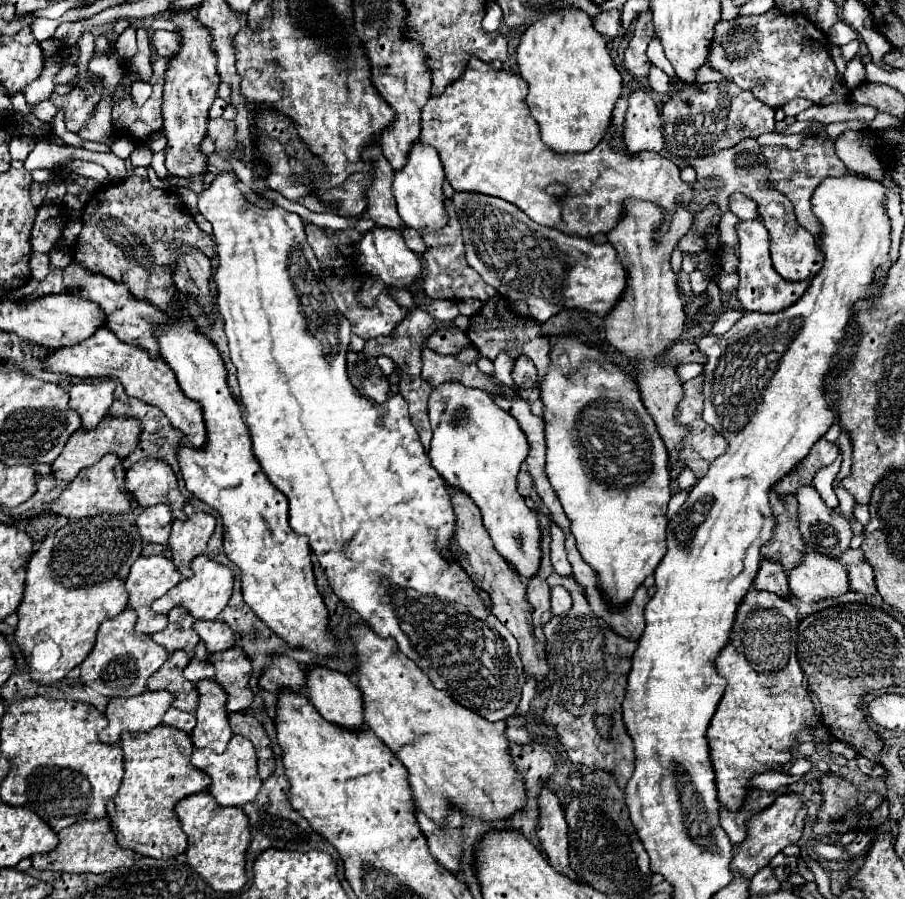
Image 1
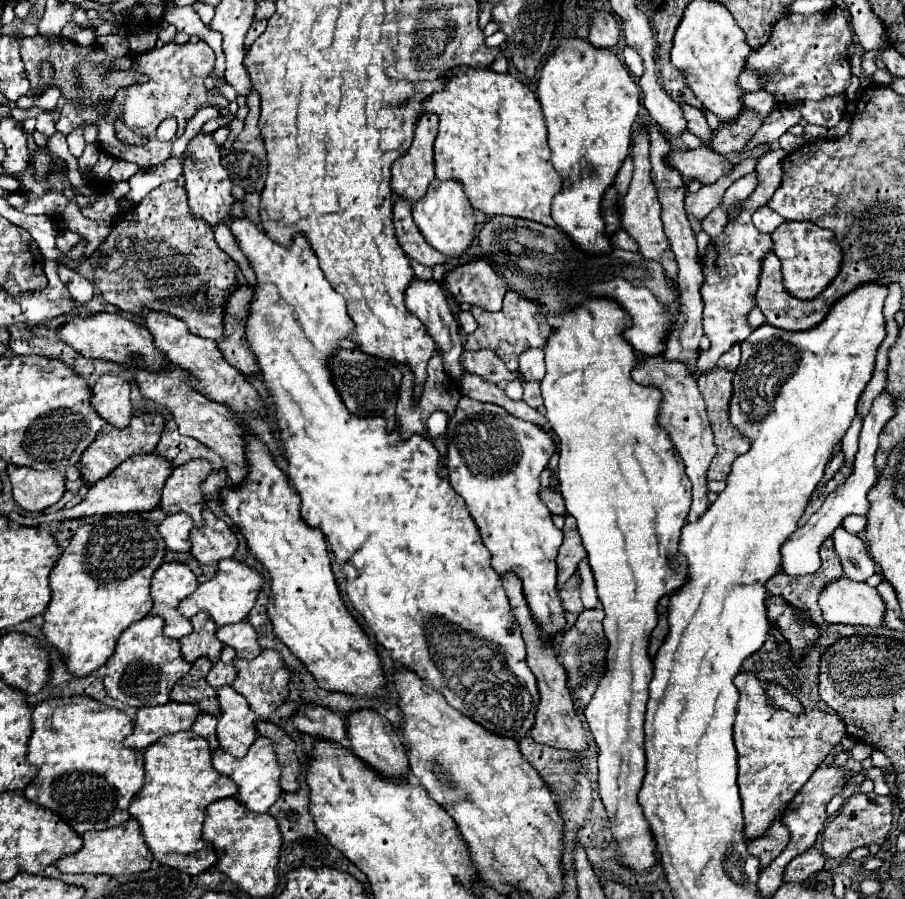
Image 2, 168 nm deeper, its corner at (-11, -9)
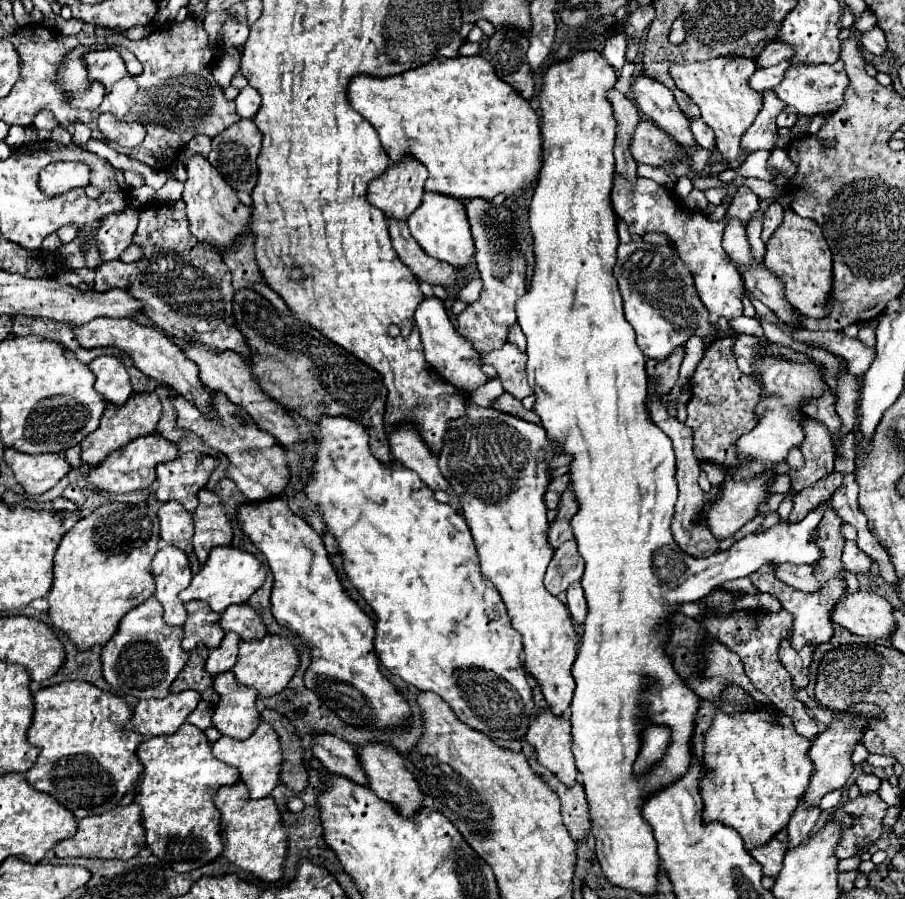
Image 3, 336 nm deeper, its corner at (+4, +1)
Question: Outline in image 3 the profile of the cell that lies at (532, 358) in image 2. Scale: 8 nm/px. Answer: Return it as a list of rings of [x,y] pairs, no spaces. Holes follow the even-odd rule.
[[[515,324],[513,328],[509,328],[509,336],[507,336],[507,342],[521,348],[525,352],[525,334],[521,332],[521,328]]]

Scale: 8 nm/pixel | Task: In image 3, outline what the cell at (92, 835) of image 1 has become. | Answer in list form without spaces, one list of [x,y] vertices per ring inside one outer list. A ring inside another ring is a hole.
[[[133,802],[125,808],[115,808],[99,816],[83,818],[77,826],[77,834],[73,838],[61,840],[55,846],[55,856],[59,858],[113,858],[113,860],[129,860],[137,856],[143,848],[143,826],[141,826],[141,808]]]

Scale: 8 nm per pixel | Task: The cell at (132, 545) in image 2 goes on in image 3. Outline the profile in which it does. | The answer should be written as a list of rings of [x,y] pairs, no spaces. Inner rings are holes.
[[[145,500],[141,504],[111,502],[95,508],[89,516],[83,516],[57,546],[53,558],[53,586],[49,590],[47,616],[51,626],[65,632],[79,652],[87,652],[93,646],[103,646],[115,634],[119,620],[135,606],[151,598],[155,592],[151,578],[151,560],[159,550],[159,520],[157,508],[161,502]]]

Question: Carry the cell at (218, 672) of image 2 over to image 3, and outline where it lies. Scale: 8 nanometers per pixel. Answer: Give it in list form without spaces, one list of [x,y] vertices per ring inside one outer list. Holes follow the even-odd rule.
[[[229,632],[225,634],[225,638],[221,640],[221,644],[211,650],[207,662],[205,662],[205,670],[211,674],[211,676],[217,676],[221,672],[227,672],[235,666],[237,662],[237,644],[239,644],[239,636]]]

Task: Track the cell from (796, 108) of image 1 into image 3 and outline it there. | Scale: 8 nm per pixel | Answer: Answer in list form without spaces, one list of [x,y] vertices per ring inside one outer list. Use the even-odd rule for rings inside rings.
[[[837,60],[835,64],[817,64],[817,66],[791,66],[783,80],[773,90],[779,100],[783,100],[789,108],[793,108],[799,116],[813,118],[815,114],[831,114],[843,104],[843,92],[849,80],[843,68],[843,62]]]

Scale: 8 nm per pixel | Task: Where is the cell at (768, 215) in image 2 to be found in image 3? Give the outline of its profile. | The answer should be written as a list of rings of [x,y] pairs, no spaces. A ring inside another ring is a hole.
[[[779,202],[769,204],[769,208],[767,208],[765,214],[763,214],[763,234],[761,234],[763,242],[769,240],[769,236],[771,236],[773,230],[781,224],[781,220],[783,220],[783,206],[781,206]]]

